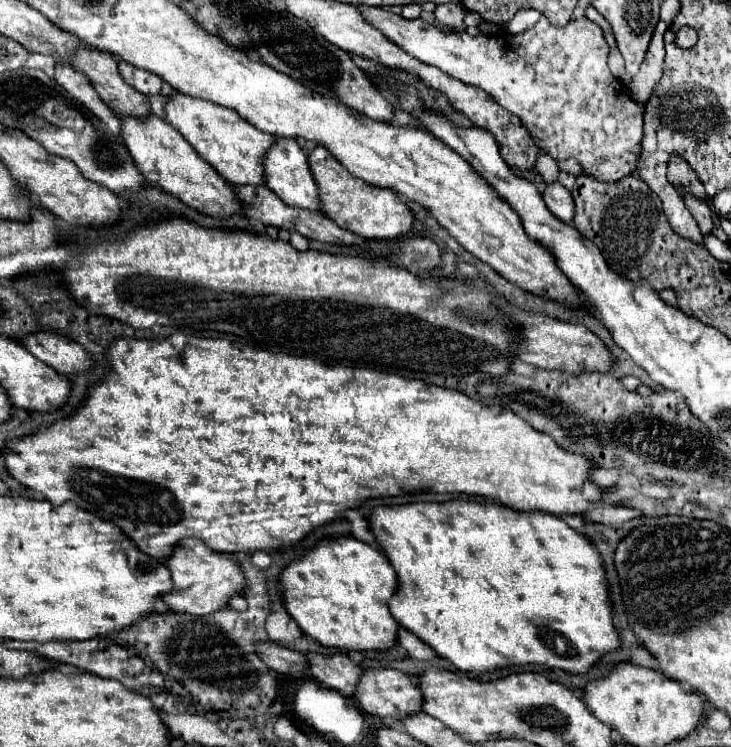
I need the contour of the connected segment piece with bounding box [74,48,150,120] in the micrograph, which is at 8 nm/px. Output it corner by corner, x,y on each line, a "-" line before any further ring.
82,48
74,56
74,66
90,78
94,90
118,116
132,116
140,120
150,116
146,96
142,96
138,90
130,88
130,84
122,80
118,62
112,54

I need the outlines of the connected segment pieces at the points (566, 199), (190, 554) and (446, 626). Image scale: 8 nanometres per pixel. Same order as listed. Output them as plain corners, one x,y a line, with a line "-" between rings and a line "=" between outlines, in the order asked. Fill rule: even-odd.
558,182
554,184
548,184
546,186
546,192
544,192
544,202
546,202
546,208
562,222
570,224
572,218
574,218
574,200
572,200
572,194
=
198,538
182,540
174,554
168,558
168,568
172,572
174,590
164,594
162,600
170,606
172,612
186,612
186,614
212,614
228,606
228,600
236,594
242,594
246,588
246,576
240,570
238,560
234,556
216,552
206,548
=
452,500
444,504
436,502
420,502
420,504
404,504
404,506
378,506
370,516
370,530
378,538
384,548
390,564
398,574
398,590
390,598
392,616
412,634
416,634
422,642
426,642
434,652
446,660
450,660
462,672
492,672
508,666
526,666
526,664
542,664
548,668
566,670
572,674
586,674
594,664
608,652
620,650
620,636
612,622
612,606
606,570
600,552
596,546
576,530
572,530
562,518
540,514
540,512
512,512
510,508
500,508
500,504
478,504
466,500

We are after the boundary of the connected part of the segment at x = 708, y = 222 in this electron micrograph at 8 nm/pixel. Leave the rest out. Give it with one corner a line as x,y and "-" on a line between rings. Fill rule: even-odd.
680,190
680,196
684,198
684,202
686,202
688,210
692,212
692,216
696,218
696,222
698,222
702,234
704,234
704,236
712,234
712,228
714,228
714,216
712,216
712,210
708,208
708,204
704,204
702,200
690,196
686,190

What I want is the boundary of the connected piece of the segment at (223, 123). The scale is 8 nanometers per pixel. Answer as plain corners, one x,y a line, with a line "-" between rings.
174,94
168,96
166,102
166,122
170,122
192,148
216,168
216,172
222,172
230,184
264,184
264,156
272,148
276,136
254,128
232,108
222,108
214,102
190,98
186,94

